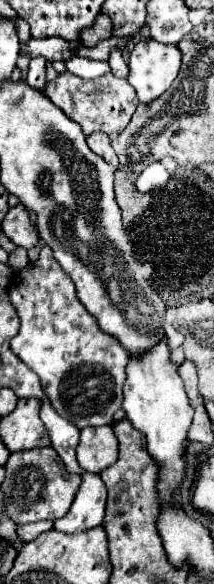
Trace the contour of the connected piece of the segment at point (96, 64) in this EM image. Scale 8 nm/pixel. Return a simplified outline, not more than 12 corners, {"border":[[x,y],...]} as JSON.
{"border":[[74,55],[66,71],[80,79],[98,79],[110,71],[106,61]]}

